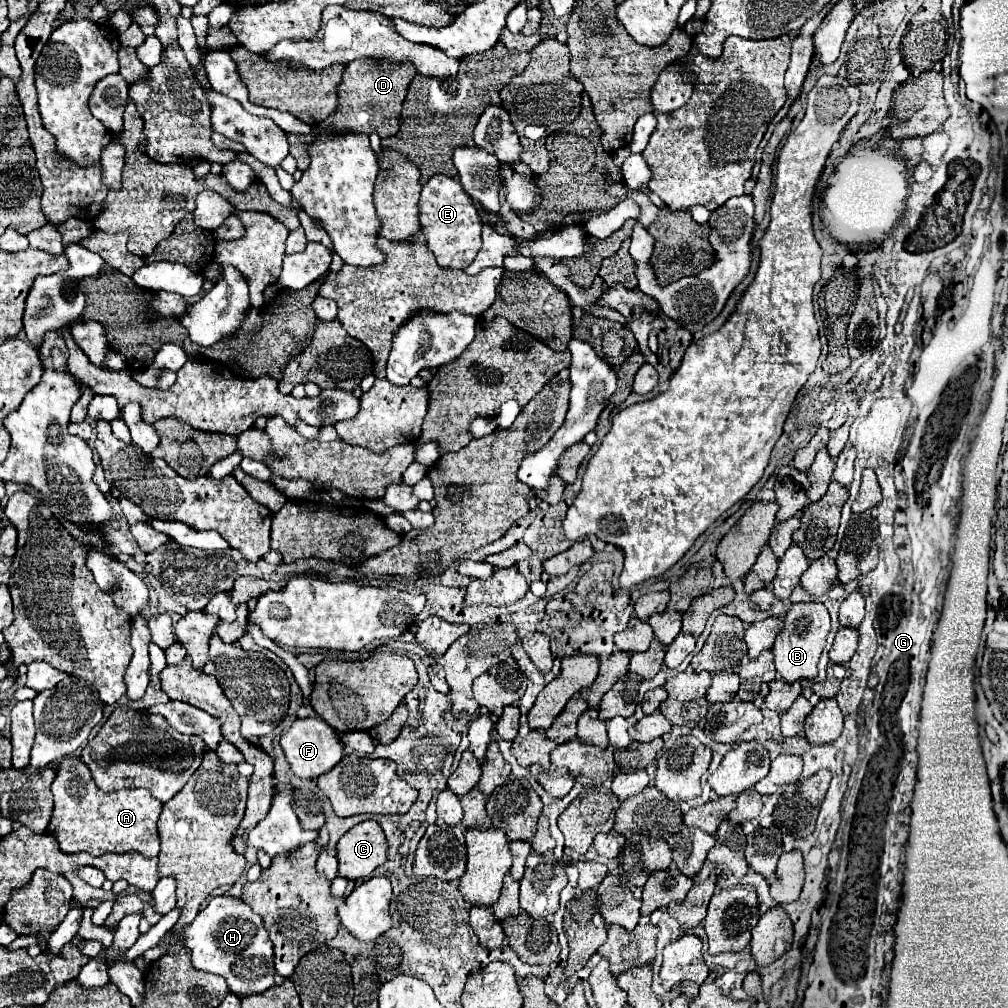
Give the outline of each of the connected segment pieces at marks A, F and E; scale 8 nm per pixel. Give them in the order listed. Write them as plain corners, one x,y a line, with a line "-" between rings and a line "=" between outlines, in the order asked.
66,758
58,776
52,782
54,794
54,814
48,824
48,834
52,834
60,850
66,854
88,852
92,856
102,856
108,852
126,854
140,852
144,856
158,856
160,840
156,822
160,818
162,802
158,802
144,788
130,788
112,794
104,794
92,780
90,770
84,762
76,762
74,758
=
320,716
298,718
292,724
292,728
282,736
280,746
282,746
284,754
286,754
286,760
288,760
290,768
292,768
292,772
298,778
316,780
318,776
332,770
342,758
342,742
338,738
338,732
332,726
328,726
328,722
324,722
=
436,174
428,180
428,184
424,184
420,194
420,224
428,248
434,252
436,262
442,268
466,268
480,252
482,220
472,204
472,198
464,192
462,184
454,178

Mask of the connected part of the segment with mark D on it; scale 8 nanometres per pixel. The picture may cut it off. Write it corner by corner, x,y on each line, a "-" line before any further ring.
362,58
346,64
344,78
338,86
338,108
318,126
324,130
334,126
340,132
358,132
358,134
376,132
380,138
394,136
400,130
402,102
414,76
416,68
412,62
392,62
392,60
376,62
372,58

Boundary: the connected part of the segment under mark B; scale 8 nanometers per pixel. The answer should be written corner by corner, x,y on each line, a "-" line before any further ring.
798,602
792,604
784,618
784,630
776,636
774,642
774,662
778,674
786,682
796,682
800,678
814,678
818,674
818,658
824,650
826,636
830,632
830,614
820,602

